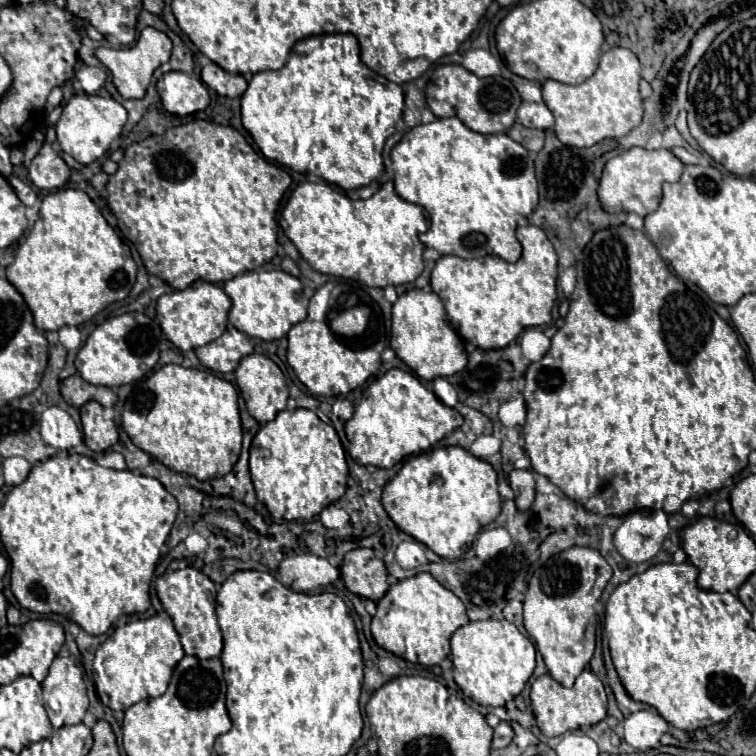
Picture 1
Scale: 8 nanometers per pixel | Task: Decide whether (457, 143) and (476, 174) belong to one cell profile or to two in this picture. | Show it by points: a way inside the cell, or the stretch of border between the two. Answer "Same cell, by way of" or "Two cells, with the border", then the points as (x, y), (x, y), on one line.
Same cell, by way of (477, 172)

